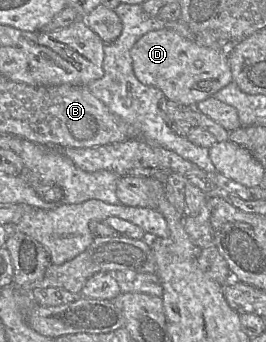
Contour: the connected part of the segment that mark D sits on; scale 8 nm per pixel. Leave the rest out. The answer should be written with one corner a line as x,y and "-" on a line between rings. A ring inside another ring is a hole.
157,29
142,36
131,48
132,67
144,85
162,91
167,100
195,106
233,81
227,51
205,47
171,29

